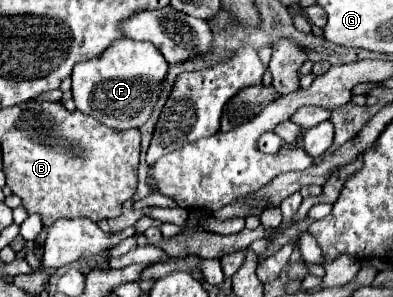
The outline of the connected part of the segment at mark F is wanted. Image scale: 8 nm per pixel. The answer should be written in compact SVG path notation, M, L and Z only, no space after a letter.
M120 38L98 58L76 64L72 72L72 98L76 110L96 118L114 132L140 128L150 118L162 94L166 72L168 64L152 44Z

